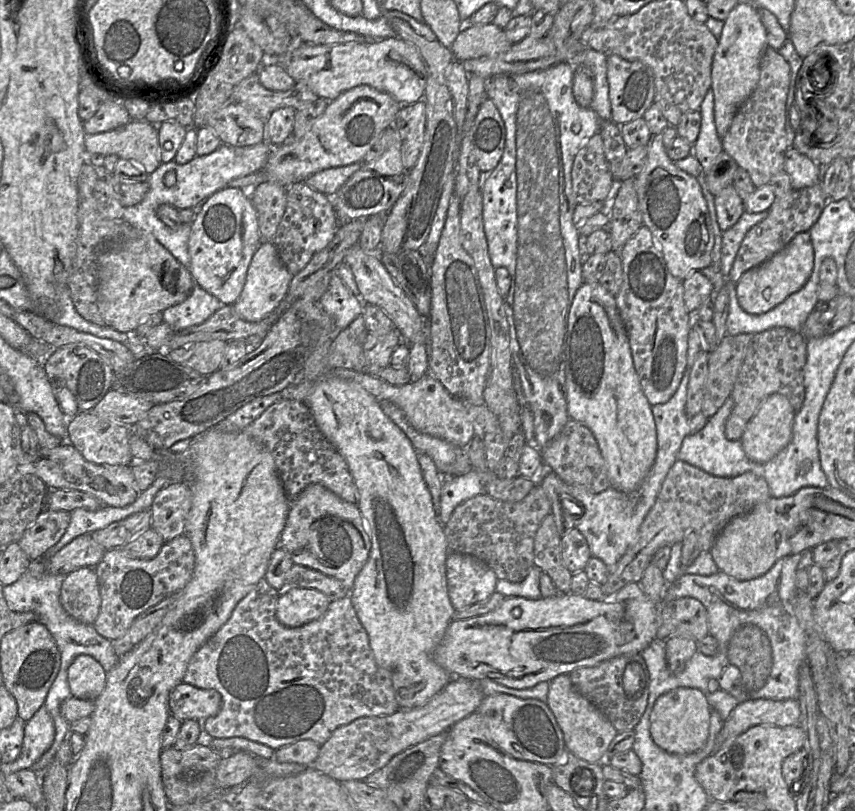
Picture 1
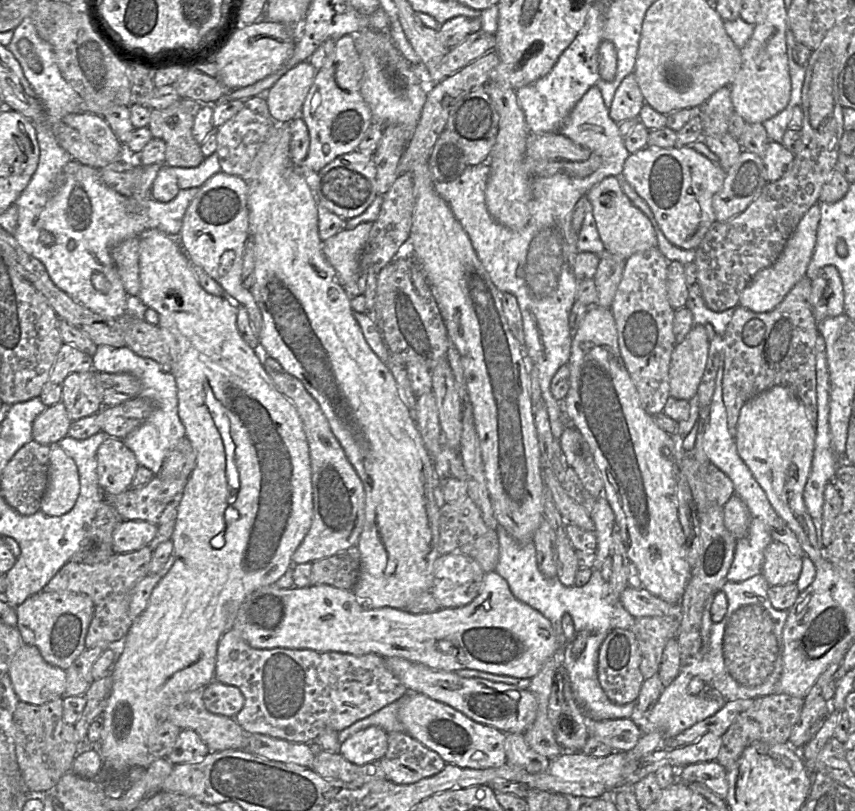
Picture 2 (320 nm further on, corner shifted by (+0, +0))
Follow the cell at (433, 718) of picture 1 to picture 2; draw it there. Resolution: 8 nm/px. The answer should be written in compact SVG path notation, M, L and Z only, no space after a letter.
M377 726L357 731L341 743L339 753L348 761L364 765L380 760L388 749L388 733Z

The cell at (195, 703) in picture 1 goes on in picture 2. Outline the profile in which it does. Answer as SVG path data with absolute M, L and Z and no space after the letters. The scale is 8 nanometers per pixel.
M212 681L203 688L203 702L213 714L235 717L243 708L245 698L239 688Z

